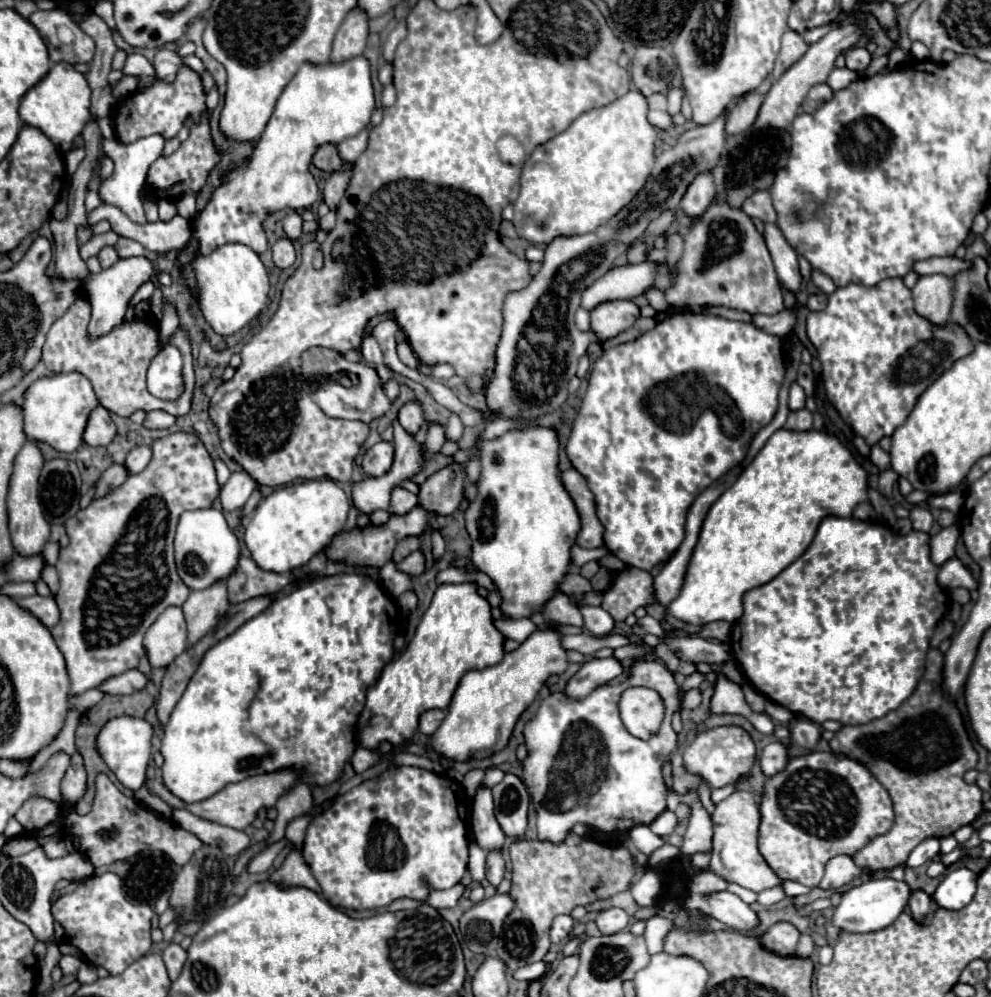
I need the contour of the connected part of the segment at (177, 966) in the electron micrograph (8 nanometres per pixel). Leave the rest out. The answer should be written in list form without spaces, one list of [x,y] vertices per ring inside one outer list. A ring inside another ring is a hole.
[[[170,943],[170,945],[164,949],[162,957],[164,957],[164,963],[166,963],[166,969],[168,969],[170,979],[172,979],[172,981],[178,979],[182,967],[184,967],[184,961],[186,961],[186,957],[188,957],[186,951],[184,951],[180,945]]]

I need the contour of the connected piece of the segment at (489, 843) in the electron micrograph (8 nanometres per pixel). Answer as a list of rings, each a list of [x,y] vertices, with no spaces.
[[[478,789],[472,805],[472,833],[480,849],[498,851],[504,847],[504,831],[494,817],[494,803],[490,789]]]

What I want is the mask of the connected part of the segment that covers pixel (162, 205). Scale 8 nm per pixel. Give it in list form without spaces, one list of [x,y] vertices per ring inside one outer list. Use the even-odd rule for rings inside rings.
[[[158,201],[158,211],[160,211],[160,221],[170,221],[176,215],[176,205],[172,201]]]

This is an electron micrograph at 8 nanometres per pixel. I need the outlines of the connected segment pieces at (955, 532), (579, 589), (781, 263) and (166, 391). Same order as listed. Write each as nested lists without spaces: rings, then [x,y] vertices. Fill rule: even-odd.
[[[952,523],[950,527],[944,527],[938,535],[932,537],[930,547],[932,547],[932,559],[936,565],[942,565],[946,559],[954,555],[956,541],[960,537],[960,527],[958,523]]]
[[[566,573],[562,583],[558,585],[558,589],[566,595],[582,595],[592,591],[592,585],[588,579],[584,579],[580,573]]]
[[[766,225],[764,237],[766,237],[766,245],[772,255],[780,283],[796,295],[802,283],[796,251],[786,243],[786,239],[782,239],[782,231],[776,225]]]
[[[166,345],[150,363],[148,391],[164,401],[176,399],[176,389],[182,385],[182,355],[176,347]]]

